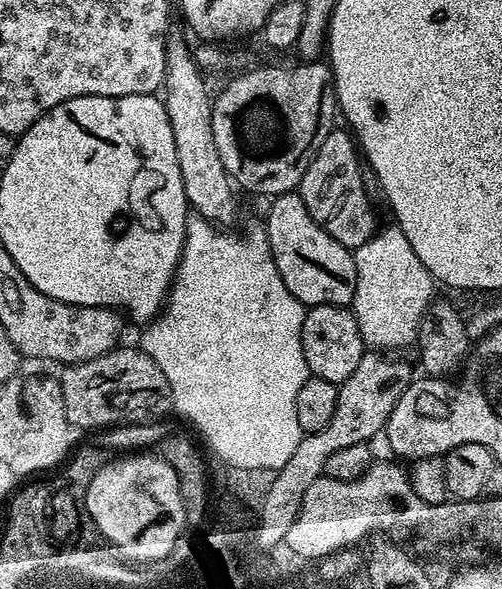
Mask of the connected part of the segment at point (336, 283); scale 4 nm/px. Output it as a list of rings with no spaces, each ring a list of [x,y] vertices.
[[[289,191],[269,200],[264,226],[276,269],[288,287],[306,309],[316,306],[349,308],[356,293],[356,261],[353,250],[336,241],[308,213],[301,195]]]

